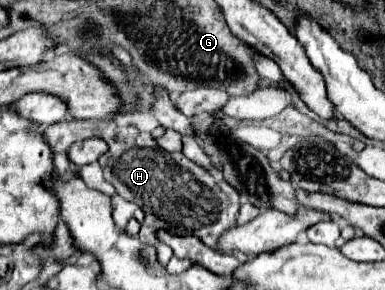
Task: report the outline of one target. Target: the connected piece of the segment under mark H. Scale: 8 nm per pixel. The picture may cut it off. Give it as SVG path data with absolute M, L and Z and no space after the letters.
M73 120L73 122L59 122L59 124L51 124L43 130L47 142L51 144L53 152L63 152L67 150L73 142L77 140L87 140L87 138L101 138L109 144L109 152L99 160L103 172L105 172L105 180L109 180L115 186L115 192L129 200L135 202L143 212L145 212L145 222L141 226L139 238L141 242L147 244L155 244L157 242L157 230L171 230L171 234L193 234L197 236L203 244L215 248L219 236L231 228L231 224L237 220L239 214L239 192L229 186L221 176L215 176L201 168L199 164L187 160L183 156L183 152L167 152L163 148L157 146L157 142L153 140L151 134L137 130L135 126L117 126L111 120Z

